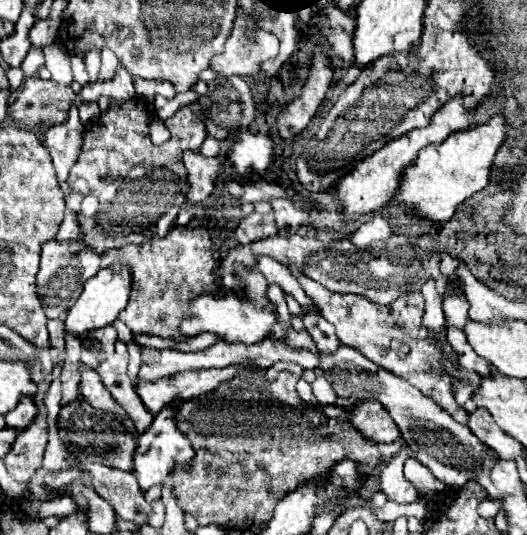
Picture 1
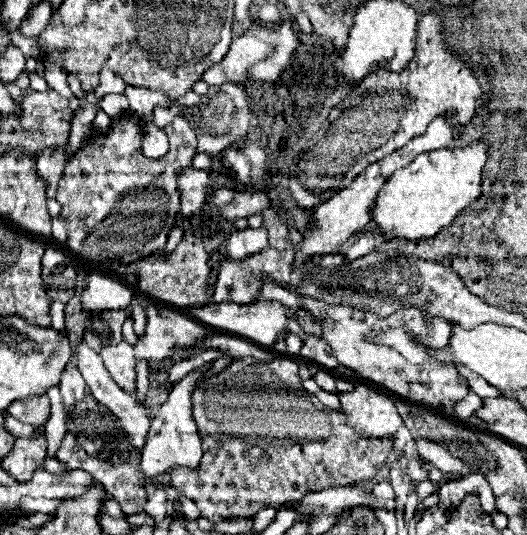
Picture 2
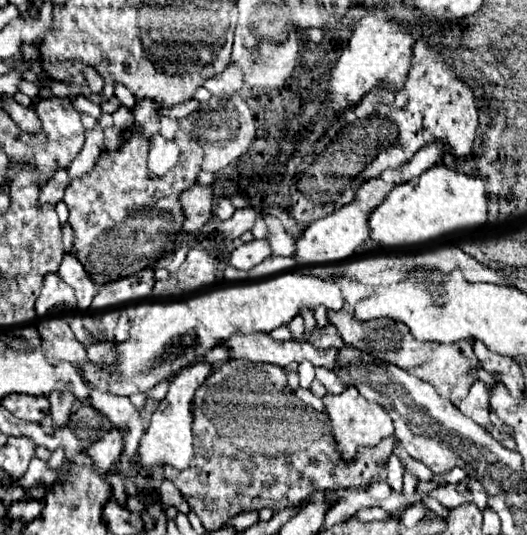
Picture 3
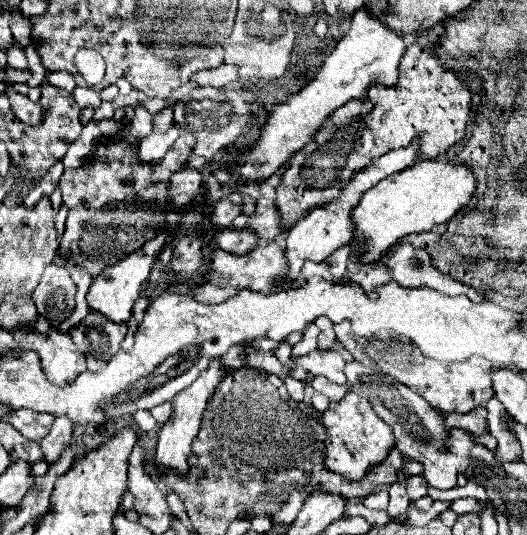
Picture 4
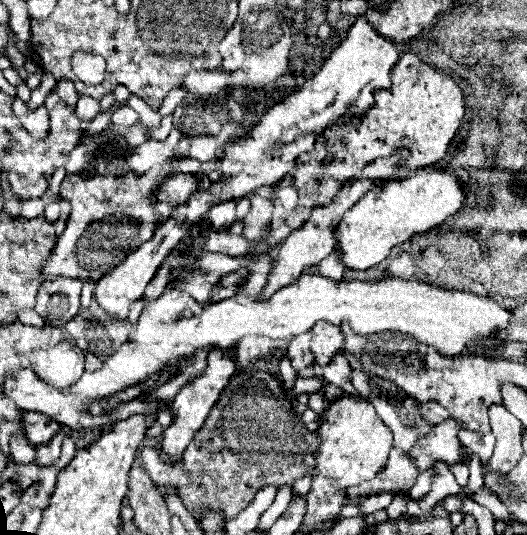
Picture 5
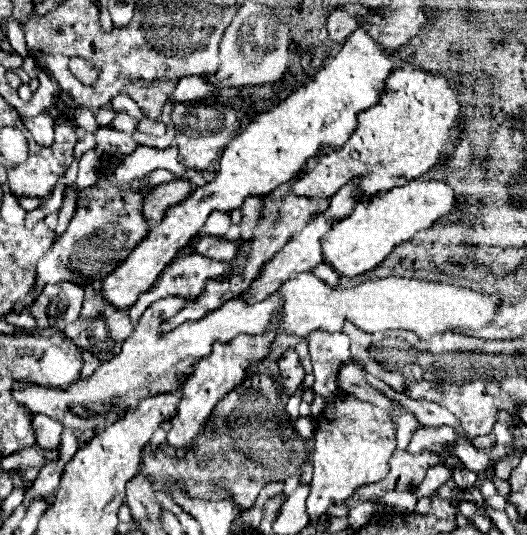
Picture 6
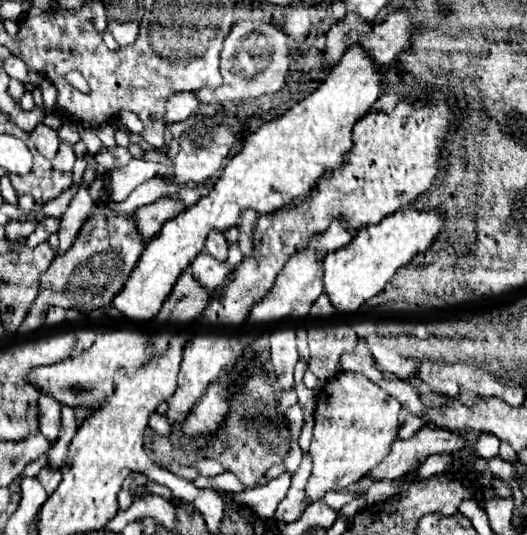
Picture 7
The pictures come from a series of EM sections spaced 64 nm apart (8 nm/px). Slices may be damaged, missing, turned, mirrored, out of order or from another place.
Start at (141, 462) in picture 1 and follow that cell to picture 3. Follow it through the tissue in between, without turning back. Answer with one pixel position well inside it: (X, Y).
(168, 441)

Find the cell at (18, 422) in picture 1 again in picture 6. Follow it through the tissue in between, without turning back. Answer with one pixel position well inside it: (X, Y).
(47, 433)

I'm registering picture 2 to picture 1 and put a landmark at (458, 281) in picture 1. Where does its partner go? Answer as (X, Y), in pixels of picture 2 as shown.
(453, 293)

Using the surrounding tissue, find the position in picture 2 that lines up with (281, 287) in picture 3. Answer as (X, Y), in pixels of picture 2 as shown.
(279, 312)

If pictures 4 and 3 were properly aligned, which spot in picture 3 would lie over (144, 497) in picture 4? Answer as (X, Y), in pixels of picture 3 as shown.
(141, 484)

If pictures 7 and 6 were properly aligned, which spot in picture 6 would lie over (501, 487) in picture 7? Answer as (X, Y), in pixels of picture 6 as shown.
(504, 504)

